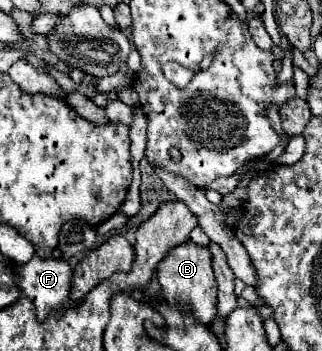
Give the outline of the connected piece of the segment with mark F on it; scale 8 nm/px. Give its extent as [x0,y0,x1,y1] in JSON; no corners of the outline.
[16,255,74,321]

